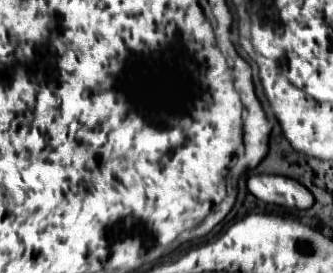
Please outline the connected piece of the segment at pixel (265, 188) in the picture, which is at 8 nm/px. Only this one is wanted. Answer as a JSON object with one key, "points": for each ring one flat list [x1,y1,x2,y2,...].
{"points":[[253,175,249,177,247,187,259,201,287,209,309,209,315,203,315,197,307,187,283,175]]}

